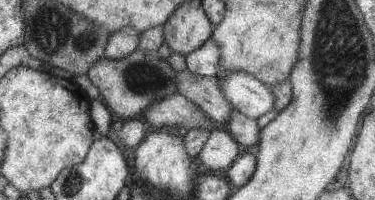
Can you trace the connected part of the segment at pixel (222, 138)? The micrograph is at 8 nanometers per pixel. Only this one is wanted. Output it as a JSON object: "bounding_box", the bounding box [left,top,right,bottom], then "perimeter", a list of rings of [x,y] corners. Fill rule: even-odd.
{"bounding_box":[198,130,238,173],"perimeter":[[[210,130],[206,143],[198,153],[198,161],[206,171],[224,173],[238,155],[237,141],[229,132]]]}

